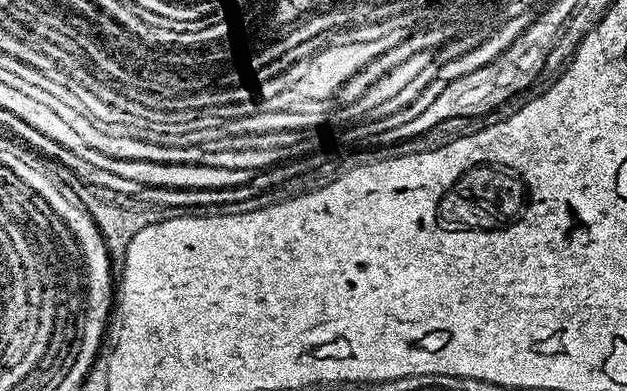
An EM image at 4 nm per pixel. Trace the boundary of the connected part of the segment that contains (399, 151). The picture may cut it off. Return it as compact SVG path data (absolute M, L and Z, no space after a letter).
M569 18L569 21L561 27L553 47L549 49L547 60L543 64L543 68L527 90L519 92L515 96L511 96L503 104L499 104L494 110L489 110L482 116L455 116L455 120L442 120L440 124L435 124L435 128L427 128L427 132L423 132L414 138L408 138L402 142L392 142L386 146L374 146L365 148L365 158L369 158L370 164L375 164L379 160L391 160L395 156L411 156L419 152L435 152L435 148L443 148L446 144L452 144L454 140L463 140L463 136L475 136L475 132L479 132L483 125L490 126L491 124L499 124L503 120L507 120L507 116L515 116L515 112L519 112L519 108L523 108L529 103L534 96L542 94L554 80L560 76L562 70L565 69L568 61L572 58L573 53L579 48L579 44L587 36L587 32L593 30L595 21L593 18Z

